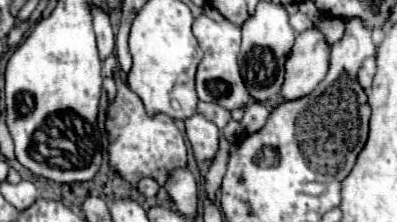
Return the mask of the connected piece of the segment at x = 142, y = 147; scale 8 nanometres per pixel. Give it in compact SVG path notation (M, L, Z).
M119 71L113 76L116 82L118 95L114 103L108 107L108 135L110 135L110 167L128 183L138 183L140 177L154 177L160 183L160 193L158 199L166 201L166 191L164 191L164 181L168 179L168 173L178 167L186 167L186 145L184 137L174 125L172 117L168 115L148 115L142 99L130 91L120 79Z

